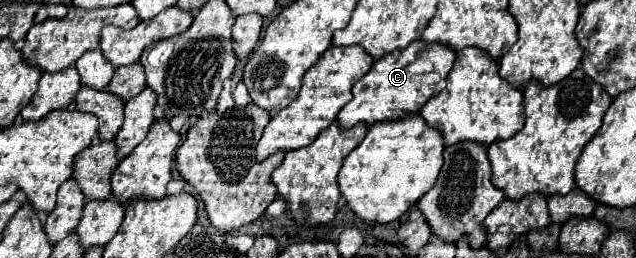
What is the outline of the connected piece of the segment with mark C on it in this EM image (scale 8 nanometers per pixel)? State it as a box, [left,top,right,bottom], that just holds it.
[337,39,457,127]

